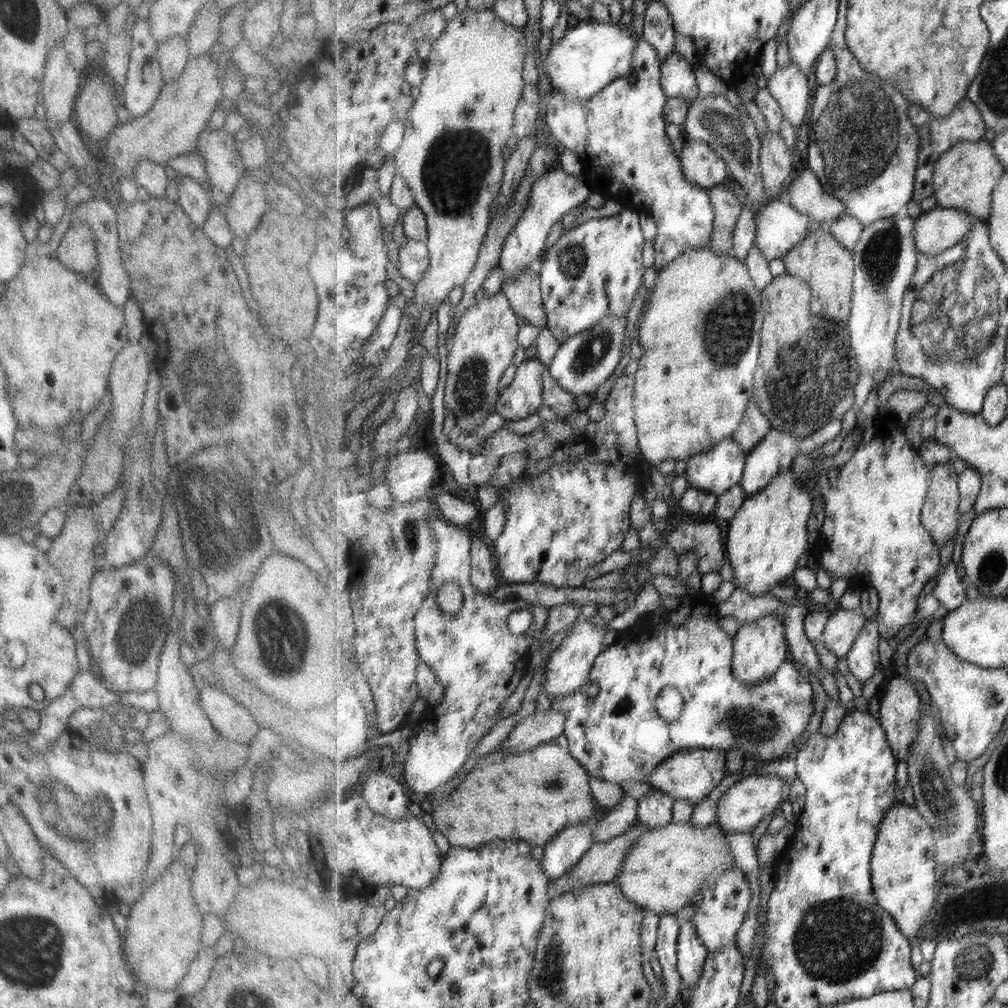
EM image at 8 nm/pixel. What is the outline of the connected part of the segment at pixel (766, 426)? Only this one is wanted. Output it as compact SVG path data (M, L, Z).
M753 400L745 412L740 429L734 435L735 441L745 453L749 454L769 435L771 428L771 422L765 416L765 412L761 411Z

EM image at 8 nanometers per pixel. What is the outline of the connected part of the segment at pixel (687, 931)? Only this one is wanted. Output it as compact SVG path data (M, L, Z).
M688 920L680 927L677 962L679 973L688 989L694 988L701 980L707 957L707 946L700 941L695 923Z

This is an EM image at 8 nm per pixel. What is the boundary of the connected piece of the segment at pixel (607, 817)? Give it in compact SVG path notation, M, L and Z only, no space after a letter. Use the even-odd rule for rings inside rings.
M626 794L615 808L603 811L599 822L592 830L594 842L608 842L631 830L638 822L638 800Z

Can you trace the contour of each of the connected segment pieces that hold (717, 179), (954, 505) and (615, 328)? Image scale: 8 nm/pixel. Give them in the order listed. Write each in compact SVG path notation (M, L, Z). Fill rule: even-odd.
M686 138L679 160L687 180L701 188L709 190L729 178L727 161L708 142Z
M951 461L934 465L931 472L931 486L922 510L922 523L933 535L933 540L942 547L955 538L961 522L960 475L955 472Z
M627 315L609 316L604 318L592 329L576 334L565 344L562 344L549 365L553 378L574 396L578 394L592 394L599 390L621 364L623 344L627 338Z

